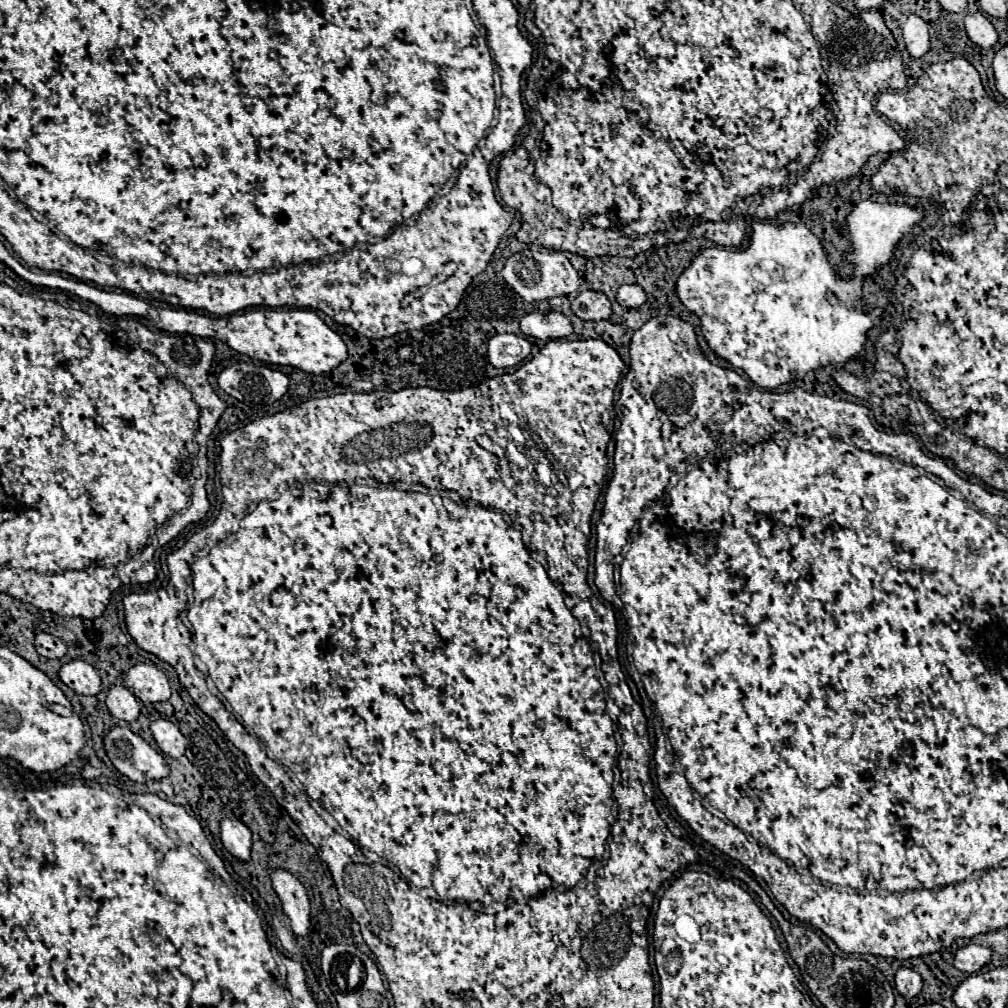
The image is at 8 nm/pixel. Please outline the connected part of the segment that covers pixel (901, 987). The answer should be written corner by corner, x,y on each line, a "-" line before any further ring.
900,968
894,976
894,986
904,998
914,998
922,990
922,976
912,968

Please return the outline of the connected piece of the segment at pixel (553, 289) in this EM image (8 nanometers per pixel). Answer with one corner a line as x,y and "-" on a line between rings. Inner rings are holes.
524,250
506,260
502,268
506,284
526,302
540,302
554,296
566,296
580,288
580,276
562,252
554,250

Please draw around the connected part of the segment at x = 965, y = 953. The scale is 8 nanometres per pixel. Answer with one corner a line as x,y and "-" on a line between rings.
968,944
960,948
954,956
954,966
966,974
980,972
988,962
990,962
990,950
978,944

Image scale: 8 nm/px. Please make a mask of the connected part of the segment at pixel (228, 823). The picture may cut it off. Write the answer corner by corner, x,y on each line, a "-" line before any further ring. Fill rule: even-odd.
226,818
222,822
222,844
228,852
232,852
234,858
248,862
250,860
250,848
252,848
252,832
248,826
244,826
240,820

